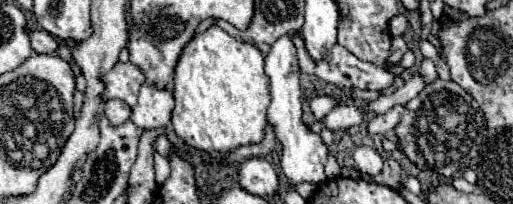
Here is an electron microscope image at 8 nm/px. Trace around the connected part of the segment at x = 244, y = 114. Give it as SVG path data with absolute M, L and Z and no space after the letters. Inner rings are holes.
M210 26L204 34L198 34L184 46L174 68L172 94L176 100L176 106L172 110L174 132L192 148L220 156L238 146L256 144L264 136L264 126L268 124L266 110L270 104L268 76L264 76L264 56L254 44L238 42L218 26Z

